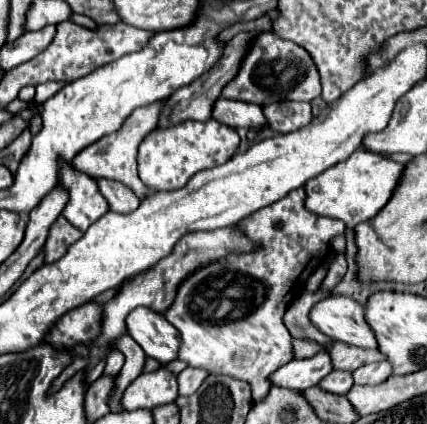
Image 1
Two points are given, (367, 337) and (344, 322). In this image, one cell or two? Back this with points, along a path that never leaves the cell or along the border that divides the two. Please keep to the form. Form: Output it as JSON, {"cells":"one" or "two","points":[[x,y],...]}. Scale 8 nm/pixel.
{"cells":"one","points":[[355,328]]}

